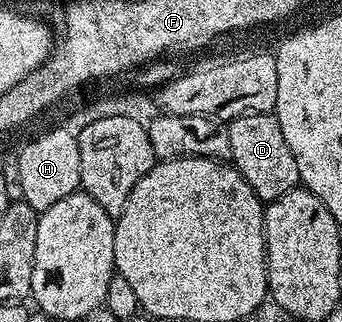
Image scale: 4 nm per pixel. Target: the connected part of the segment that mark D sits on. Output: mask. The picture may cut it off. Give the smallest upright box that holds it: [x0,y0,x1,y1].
[226,111,300,205]

